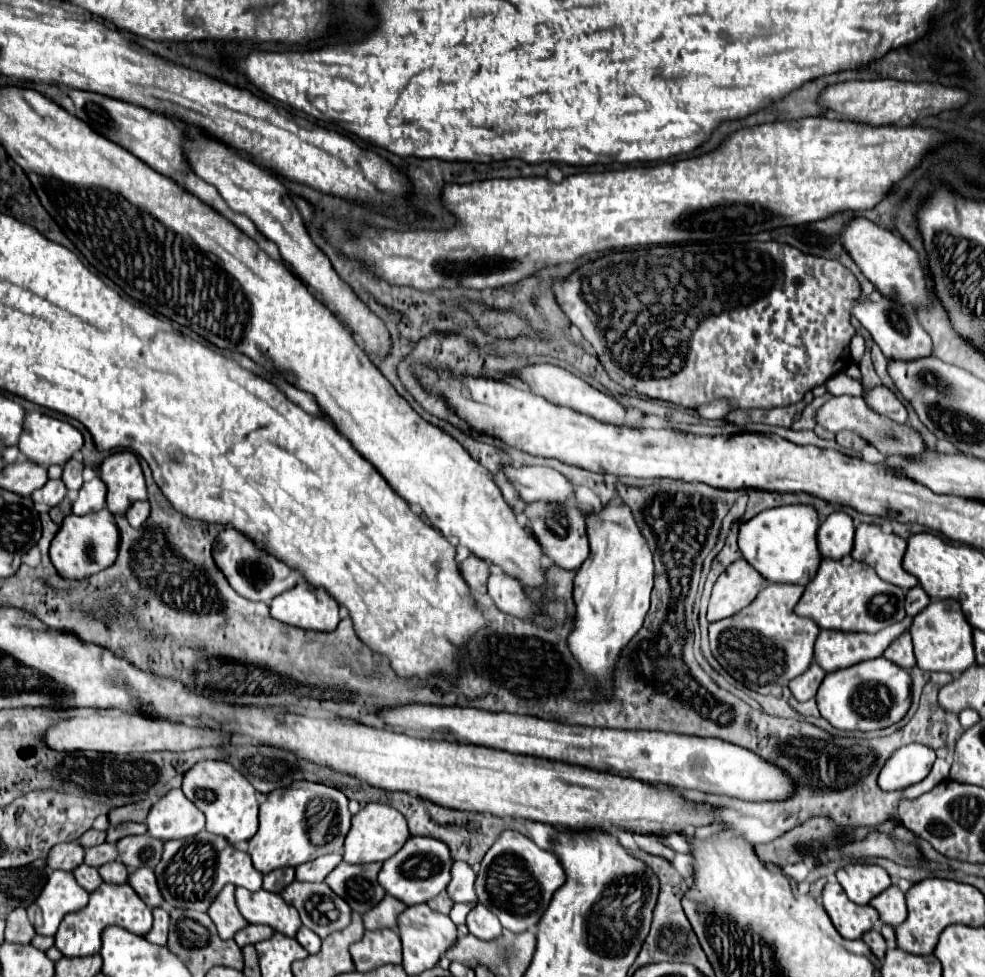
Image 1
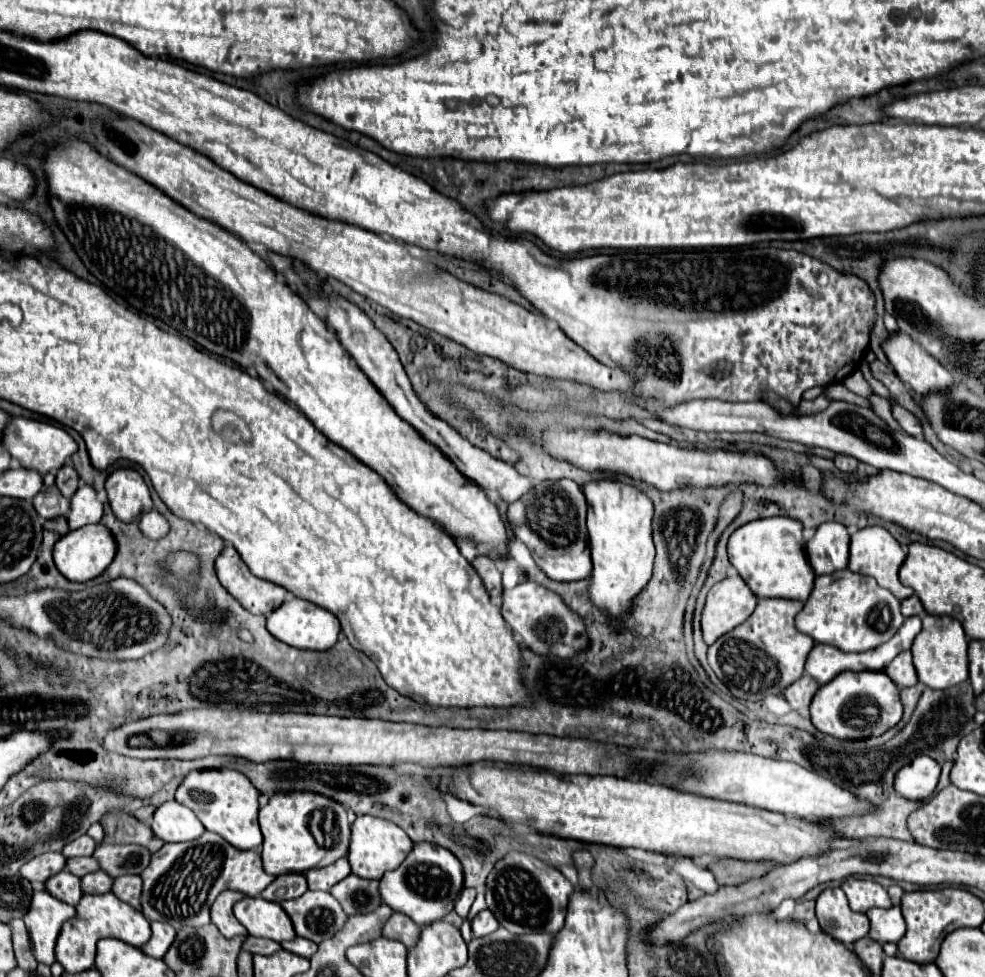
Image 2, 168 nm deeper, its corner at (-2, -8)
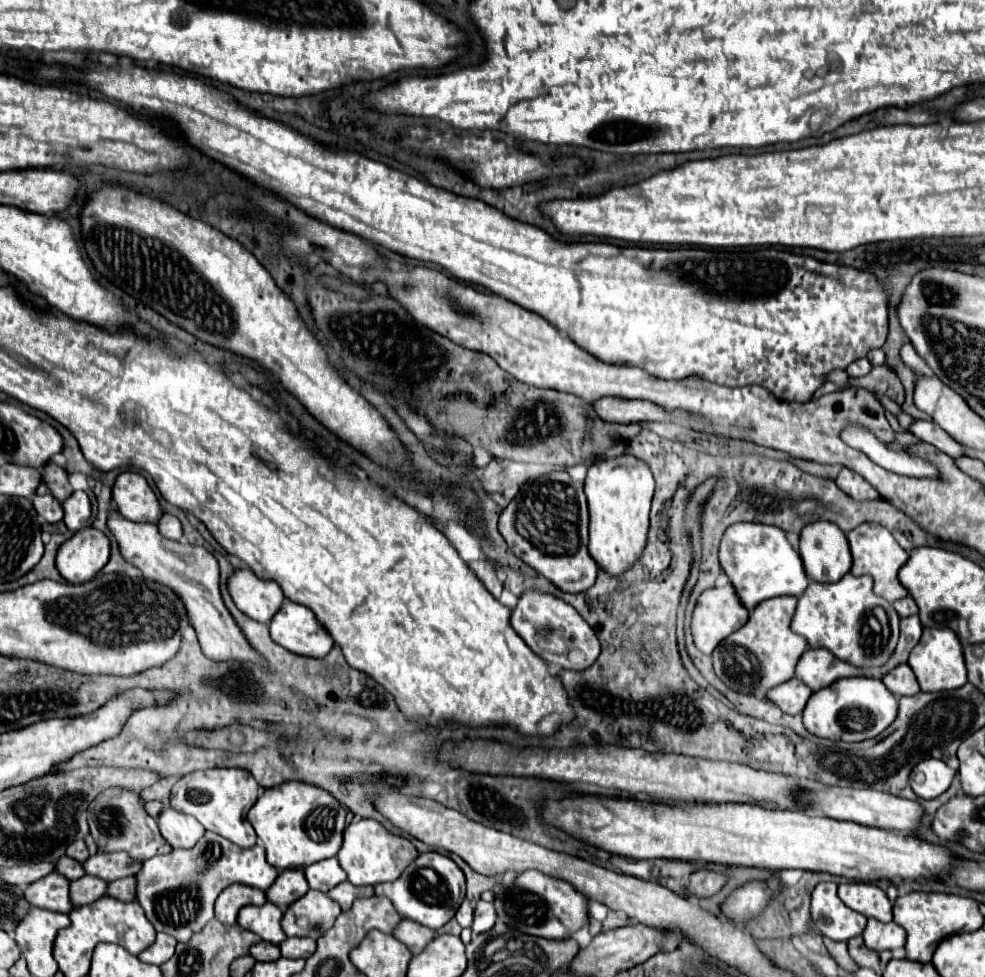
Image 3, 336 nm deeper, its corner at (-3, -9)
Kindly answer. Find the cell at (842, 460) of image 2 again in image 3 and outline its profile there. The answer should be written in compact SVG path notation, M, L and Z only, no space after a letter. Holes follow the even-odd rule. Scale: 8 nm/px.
M841 468L839 476L837 476L837 486L847 492L849 496L853 496L855 500L873 500L873 498L879 498L879 492L859 474L855 474L853 470L849 468Z

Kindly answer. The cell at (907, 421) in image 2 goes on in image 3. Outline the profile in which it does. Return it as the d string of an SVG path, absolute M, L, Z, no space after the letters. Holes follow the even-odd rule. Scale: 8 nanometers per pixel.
M915 420L909 426L909 432L913 432L917 438L921 438L927 444L933 444L937 450L949 454L949 456L963 456L963 448L959 442L955 442L945 430L941 430L935 422L927 420Z

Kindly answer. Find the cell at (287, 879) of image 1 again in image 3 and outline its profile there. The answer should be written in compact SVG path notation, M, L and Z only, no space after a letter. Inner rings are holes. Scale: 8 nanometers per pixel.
M285 870L277 876L273 886L265 892L267 900L271 904L277 904L281 908L287 908L301 896L305 896L309 890L309 884L305 880L303 870Z

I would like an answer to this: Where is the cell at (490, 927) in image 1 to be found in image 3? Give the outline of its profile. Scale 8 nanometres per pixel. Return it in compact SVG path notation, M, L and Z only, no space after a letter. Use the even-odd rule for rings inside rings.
M479 900L475 904L475 920L473 920L473 934L483 934L483 932L489 932L493 926L495 926L495 908L491 902L483 902Z

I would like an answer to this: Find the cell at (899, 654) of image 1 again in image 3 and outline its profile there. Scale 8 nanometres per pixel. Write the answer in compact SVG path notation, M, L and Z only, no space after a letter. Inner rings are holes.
M901 664L897 668L893 668L889 674L885 674L883 684L897 696L913 696L919 692L919 684L915 680L913 670L909 668L909 664Z

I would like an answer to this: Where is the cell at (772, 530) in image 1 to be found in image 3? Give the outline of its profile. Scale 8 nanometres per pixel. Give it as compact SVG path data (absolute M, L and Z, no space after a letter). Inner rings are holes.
M739 522L729 526L719 546L719 562L749 612L769 598L801 596L809 584L799 552L789 544L785 530L771 524Z

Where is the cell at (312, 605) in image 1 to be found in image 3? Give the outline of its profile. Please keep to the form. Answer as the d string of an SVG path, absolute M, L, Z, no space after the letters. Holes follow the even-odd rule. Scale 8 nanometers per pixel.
M285 600L271 620L271 638L289 652L323 658L333 648L333 638L321 626L313 610L303 604Z

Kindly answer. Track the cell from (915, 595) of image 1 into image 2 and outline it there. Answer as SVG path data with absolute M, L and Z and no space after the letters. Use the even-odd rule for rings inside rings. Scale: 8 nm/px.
M916 595L908 597L902 601L902 615L910 617L910 615L924 615L924 607L920 605L920 599Z

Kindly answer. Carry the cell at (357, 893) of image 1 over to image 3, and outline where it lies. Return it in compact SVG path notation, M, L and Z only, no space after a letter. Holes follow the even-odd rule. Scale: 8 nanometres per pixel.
M345 880L339 886L335 886L333 890L329 890L327 894L335 902L339 902L341 910L349 910L353 900L357 900L357 898L371 898L373 896L373 886L353 886L349 880Z

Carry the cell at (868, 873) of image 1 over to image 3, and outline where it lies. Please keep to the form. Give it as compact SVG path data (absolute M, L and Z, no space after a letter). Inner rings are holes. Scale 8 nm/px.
M871 882L839 884L839 898L849 908L853 908L855 912L861 912L867 918L877 918L881 922L893 920L891 902L889 902L887 894Z

